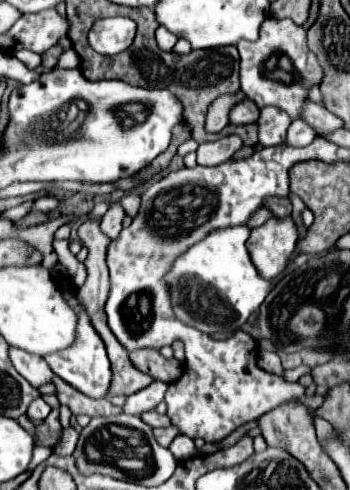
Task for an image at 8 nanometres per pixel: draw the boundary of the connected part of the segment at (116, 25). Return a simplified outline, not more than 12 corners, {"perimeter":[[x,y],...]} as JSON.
{"perimeter":[[104,18],[88,32],[98,54],[126,50],[136,34],[130,18]]}

